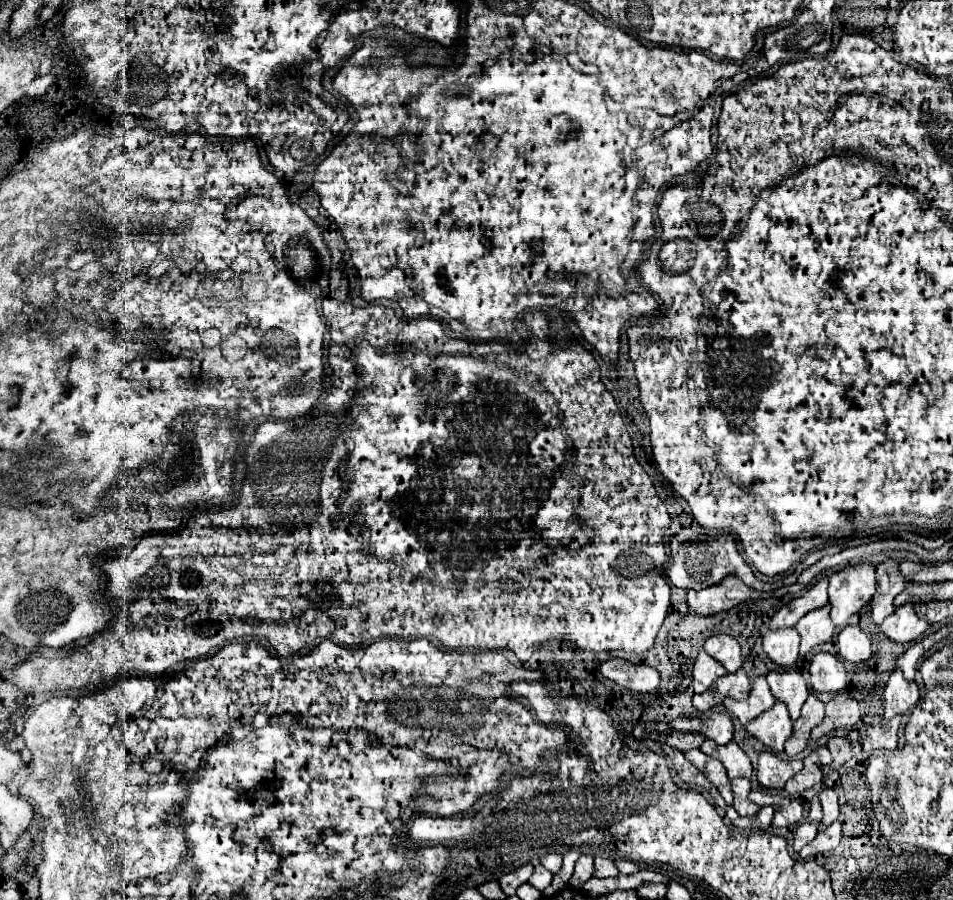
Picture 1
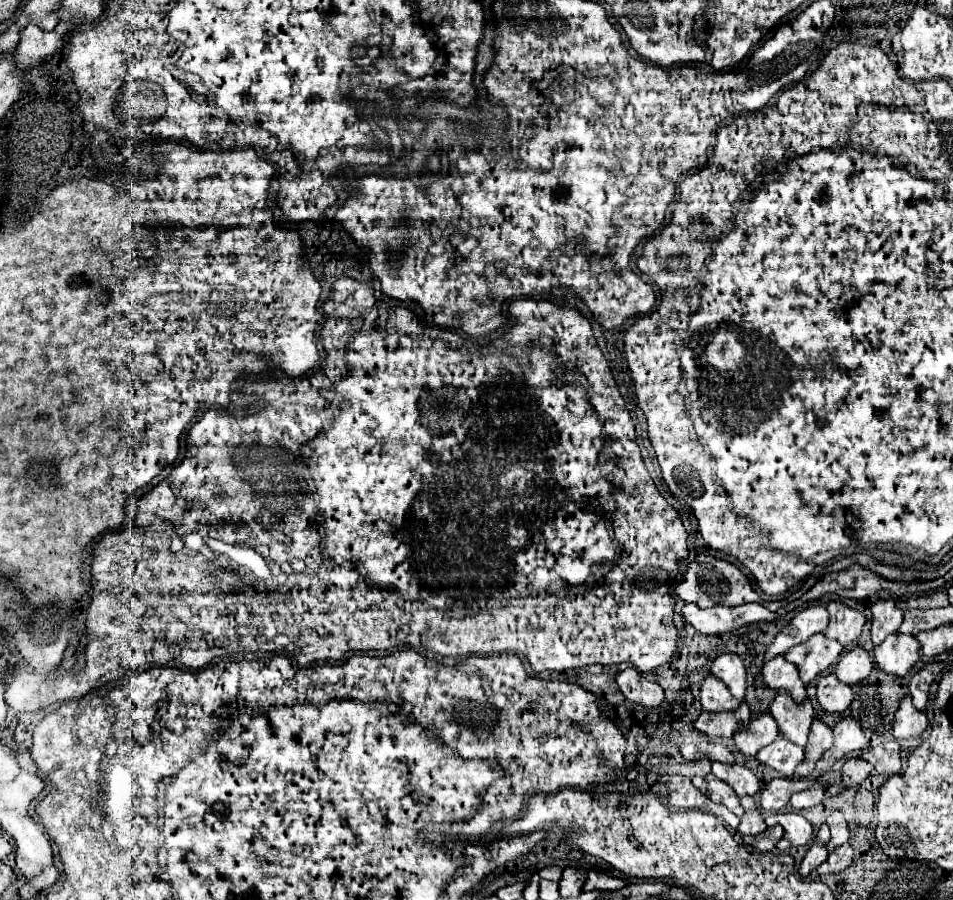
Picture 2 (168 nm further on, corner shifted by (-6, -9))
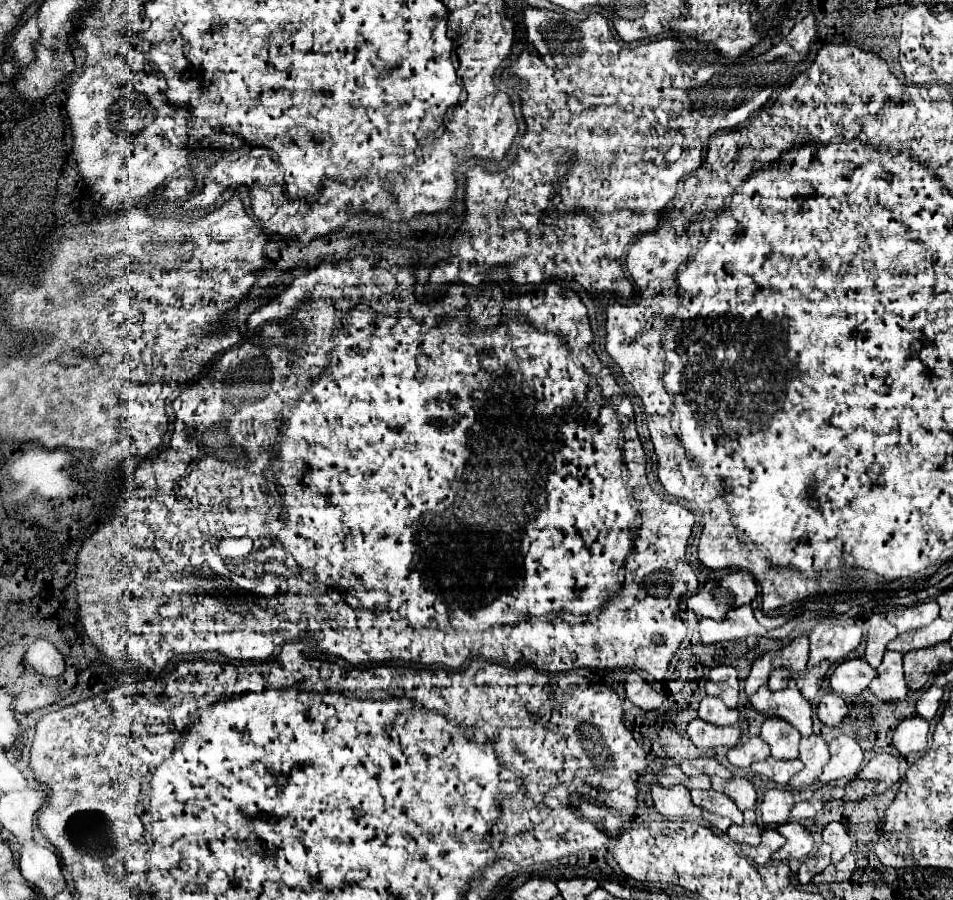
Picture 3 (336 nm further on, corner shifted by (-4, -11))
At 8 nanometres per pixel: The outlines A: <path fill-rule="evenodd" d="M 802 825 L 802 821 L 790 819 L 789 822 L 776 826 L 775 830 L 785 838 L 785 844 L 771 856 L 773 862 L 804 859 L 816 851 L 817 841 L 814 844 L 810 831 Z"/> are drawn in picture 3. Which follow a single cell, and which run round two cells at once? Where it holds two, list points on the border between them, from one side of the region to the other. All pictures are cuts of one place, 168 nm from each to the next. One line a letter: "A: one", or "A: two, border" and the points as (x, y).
A: one

